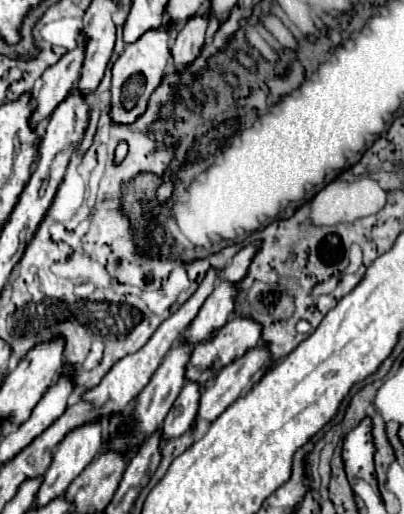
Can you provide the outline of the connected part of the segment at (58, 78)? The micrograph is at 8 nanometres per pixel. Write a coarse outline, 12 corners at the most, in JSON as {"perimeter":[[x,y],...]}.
{"perimeter":[[86,36],[42,74],[30,126],[44,130],[76,88]]}

